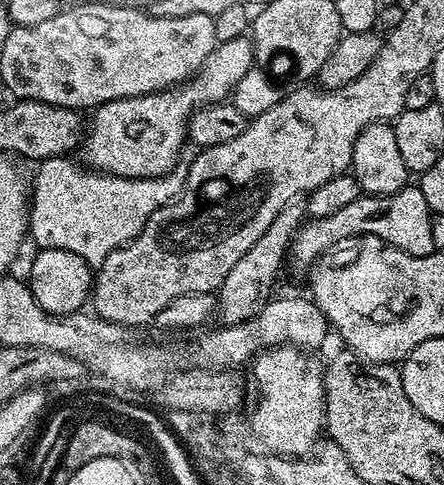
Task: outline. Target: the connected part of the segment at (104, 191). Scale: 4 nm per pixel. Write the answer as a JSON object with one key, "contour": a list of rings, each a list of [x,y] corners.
{"contour":[[[188,144],[185,149],[185,155],[180,156],[179,160],[176,161],[172,169],[169,170],[165,175],[160,177],[118,177],[112,173],[100,173],[90,167],[84,167],[78,160],[72,159],[70,156],[66,157],[50,157],[44,161],[38,162],[34,166],[35,178],[32,176],[29,181],[29,237],[30,240],[36,241],[36,246],[39,249],[61,249],[63,251],[73,251],[73,255],[81,255],[81,259],[85,259],[93,267],[99,266],[103,260],[105,260],[108,255],[111,254],[115,249],[120,249],[123,245],[127,244],[128,241],[139,234],[141,227],[145,227],[145,223],[149,219],[149,215],[153,215],[153,211],[157,211],[161,207],[165,207],[165,203],[169,203],[173,198],[180,193],[185,187],[185,179],[189,175],[189,167],[191,166],[191,161],[197,159],[199,154],[199,146]]]}

